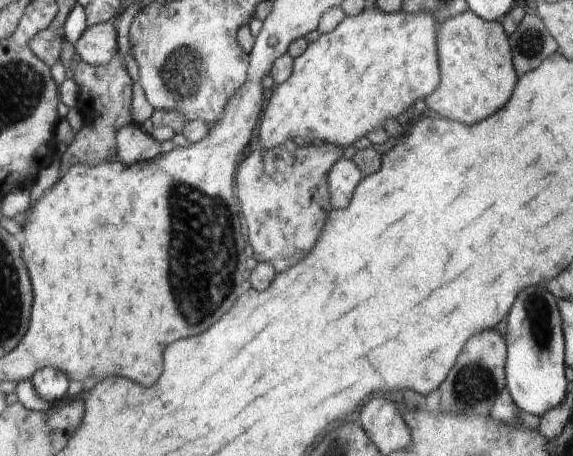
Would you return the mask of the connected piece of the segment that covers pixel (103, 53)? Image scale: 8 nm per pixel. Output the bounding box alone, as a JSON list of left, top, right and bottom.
[74,23,118,67]

